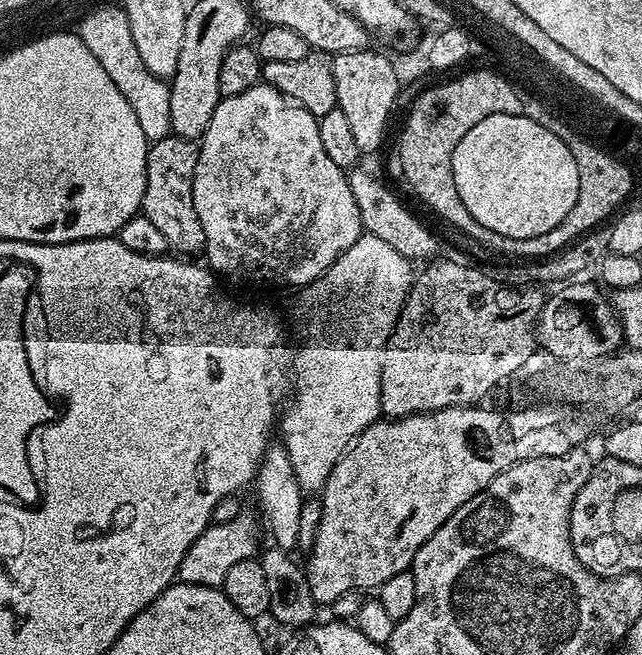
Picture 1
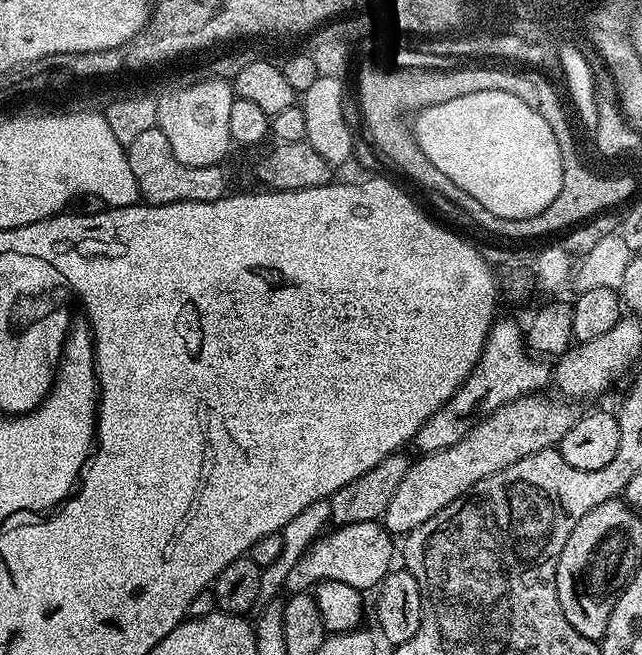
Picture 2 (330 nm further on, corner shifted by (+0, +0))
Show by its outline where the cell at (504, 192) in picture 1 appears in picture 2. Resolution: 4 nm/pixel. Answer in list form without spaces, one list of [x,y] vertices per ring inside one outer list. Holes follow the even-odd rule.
[[[499,90],[462,94],[462,98],[450,98],[450,102],[431,104],[428,108],[419,109],[415,113],[415,117],[419,121],[420,143],[423,144],[424,151],[432,157],[436,164],[440,165],[444,172],[447,172],[448,176],[456,180],[456,183],[467,188],[468,192],[472,192],[472,195],[482,202],[482,206],[486,206],[486,210],[490,210],[490,214],[498,214],[498,218],[514,218],[515,220],[530,218],[534,214],[542,214],[542,210],[546,210],[546,206],[550,206],[550,202],[554,202],[554,198],[558,198],[558,190],[562,190],[562,178],[564,177],[562,154],[560,153],[561,143],[555,140],[555,130],[546,124],[542,115],[531,109],[526,102],[522,102],[522,99]]]

